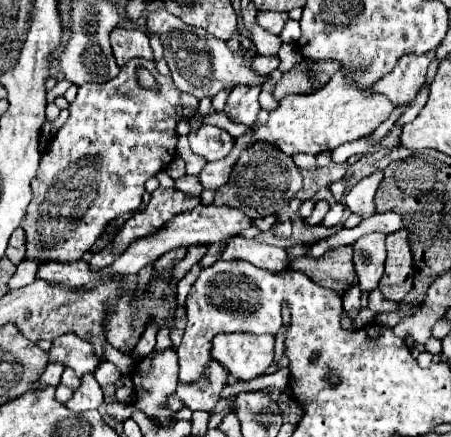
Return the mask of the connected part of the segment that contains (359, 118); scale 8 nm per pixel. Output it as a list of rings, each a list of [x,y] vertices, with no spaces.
[[[338,72],[330,80],[330,84],[326,84],[326,88],[320,88],[310,96],[286,96],[280,102],[280,106],[274,112],[270,112],[270,118],[264,126],[256,128],[252,134],[244,134],[236,138],[232,152],[218,162],[208,162],[198,178],[202,186],[212,190],[226,184],[230,170],[238,160],[240,150],[250,146],[250,142],[256,142],[256,140],[272,142],[278,148],[282,148],[286,154],[298,154],[298,152],[318,154],[322,150],[334,150],[344,142],[370,134],[392,112],[394,112],[394,102],[390,102],[384,94],[370,92],[370,86],[358,88],[358,84],[354,82],[354,72]]]

